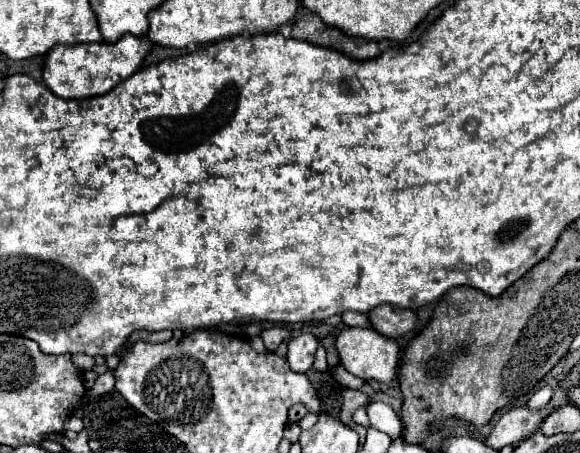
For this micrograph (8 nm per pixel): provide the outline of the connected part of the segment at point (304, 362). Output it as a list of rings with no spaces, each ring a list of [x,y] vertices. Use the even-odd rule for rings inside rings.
[[[300,334],[300,338],[292,338],[288,344],[288,364],[296,372],[308,372],[314,362],[314,354],[318,348],[318,338],[314,334]]]

